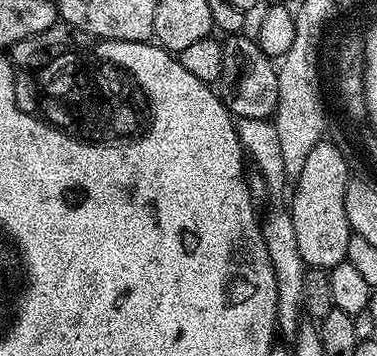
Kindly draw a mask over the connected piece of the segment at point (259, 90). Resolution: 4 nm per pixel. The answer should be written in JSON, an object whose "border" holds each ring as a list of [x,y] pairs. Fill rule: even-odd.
{"border":[[[231,34],[222,41],[223,73],[217,81],[221,93],[221,103],[232,117],[259,118],[265,120],[275,115],[277,106],[277,78],[279,73],[273,60],[267,56],[256,41],[247,34]]]}

